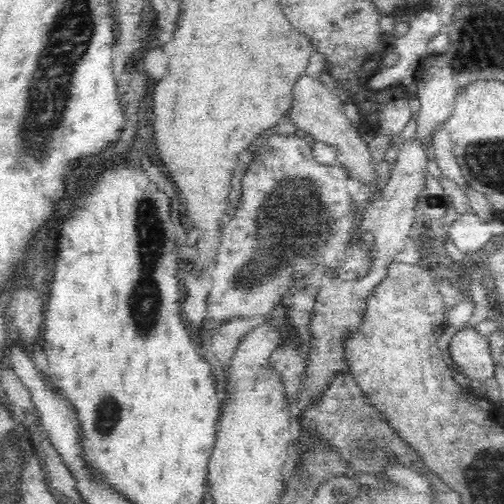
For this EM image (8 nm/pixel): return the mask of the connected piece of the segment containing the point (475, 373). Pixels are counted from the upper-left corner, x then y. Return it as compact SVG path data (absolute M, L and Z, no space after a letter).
M470 324L457 330L449 343L449 354L468 378L483 381L495 376L496 362L490 355L488 336Z

